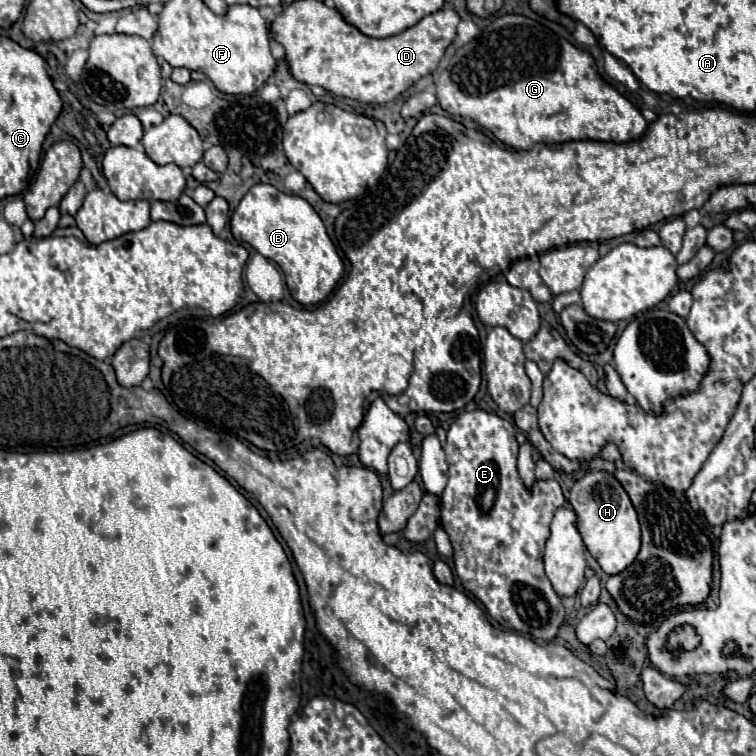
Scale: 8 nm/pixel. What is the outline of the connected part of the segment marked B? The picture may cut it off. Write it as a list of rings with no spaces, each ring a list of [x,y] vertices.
[[[256,184],[236,206],[230,226],[238,242],[250,244],[256,252],[282,268],[292,298],[304,306],[326,300],[344,274],[344,264],[336,254],[320,216],[300,196],[284,194],[270,184]]]

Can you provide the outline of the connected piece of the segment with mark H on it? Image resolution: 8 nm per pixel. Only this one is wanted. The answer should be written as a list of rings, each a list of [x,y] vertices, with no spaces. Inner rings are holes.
[[[588,472],[572,486],[568,502],[578,516],[582,540],[600,568],[610,576],[626,570],[640,552],[640,524],[638,514],[620,482],[608,472]]]

